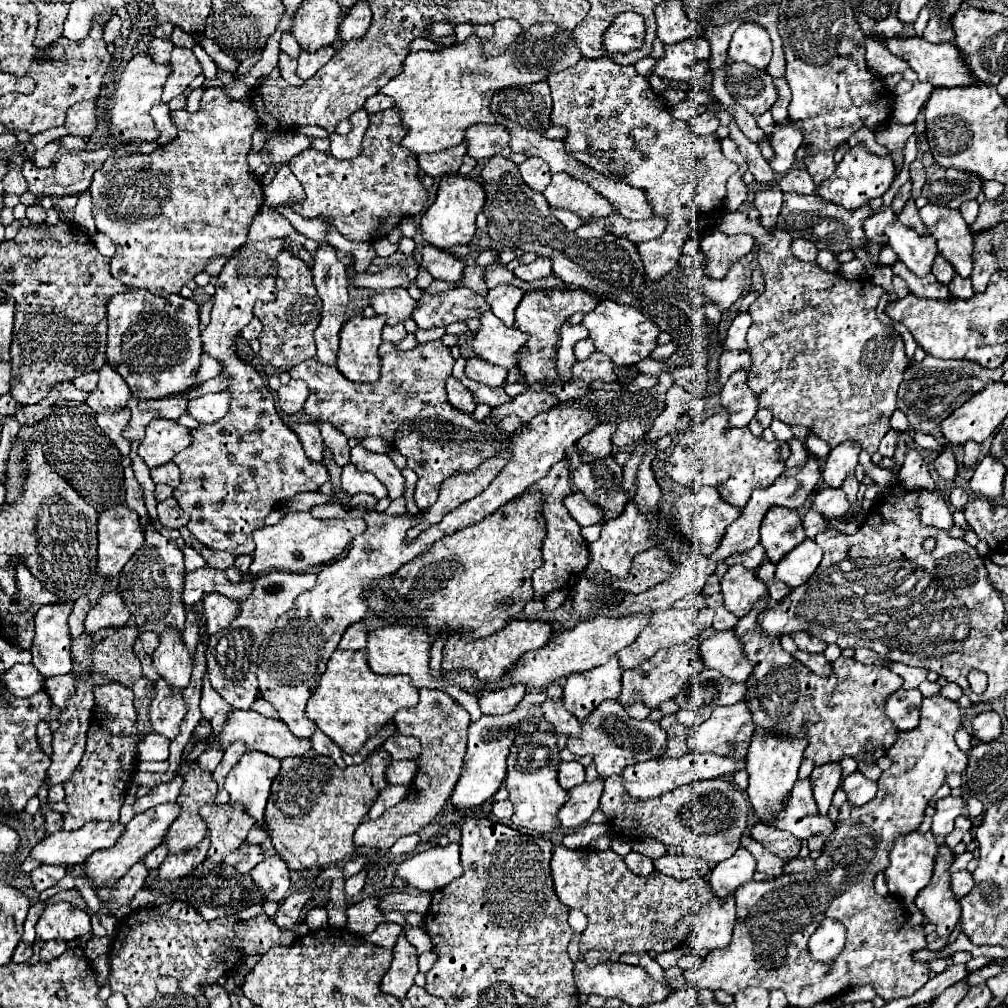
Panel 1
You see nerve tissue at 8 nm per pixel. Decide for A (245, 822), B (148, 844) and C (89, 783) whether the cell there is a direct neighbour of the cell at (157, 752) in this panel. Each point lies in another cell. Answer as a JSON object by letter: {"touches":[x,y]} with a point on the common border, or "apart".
{"A":"apart","B":"apart","C":{"touches":[136,748]}}

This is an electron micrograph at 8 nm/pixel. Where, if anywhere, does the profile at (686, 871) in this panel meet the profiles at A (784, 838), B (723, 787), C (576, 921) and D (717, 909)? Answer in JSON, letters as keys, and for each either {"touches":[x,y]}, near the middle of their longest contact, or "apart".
{"A":"apart","B":{"touches":[698,858]},"C":"apart","D":"apart"}

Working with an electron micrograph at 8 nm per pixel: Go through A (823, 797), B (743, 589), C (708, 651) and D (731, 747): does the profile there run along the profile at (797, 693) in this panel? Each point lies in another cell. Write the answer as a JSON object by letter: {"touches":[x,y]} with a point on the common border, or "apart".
{"A":{"touches":[827,762]},"B":{"touches":[752,607]},"C":{"touches":[744,653]},"D":{"touches":[751,714]}}

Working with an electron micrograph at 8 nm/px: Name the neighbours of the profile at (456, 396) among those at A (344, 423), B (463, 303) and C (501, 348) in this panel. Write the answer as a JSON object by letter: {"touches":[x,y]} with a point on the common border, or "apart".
{"A":{"touches":[451,403]},"B":"apart","C":"apart"}

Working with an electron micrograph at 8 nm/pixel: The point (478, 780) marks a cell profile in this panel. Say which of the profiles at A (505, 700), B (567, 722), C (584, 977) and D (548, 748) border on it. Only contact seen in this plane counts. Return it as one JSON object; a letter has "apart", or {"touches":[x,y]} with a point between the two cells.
{"A":{"touches":[508,711]},"B":{"touches":[541,708]},"C":"apart","D":{"touches":[509,750]}}

